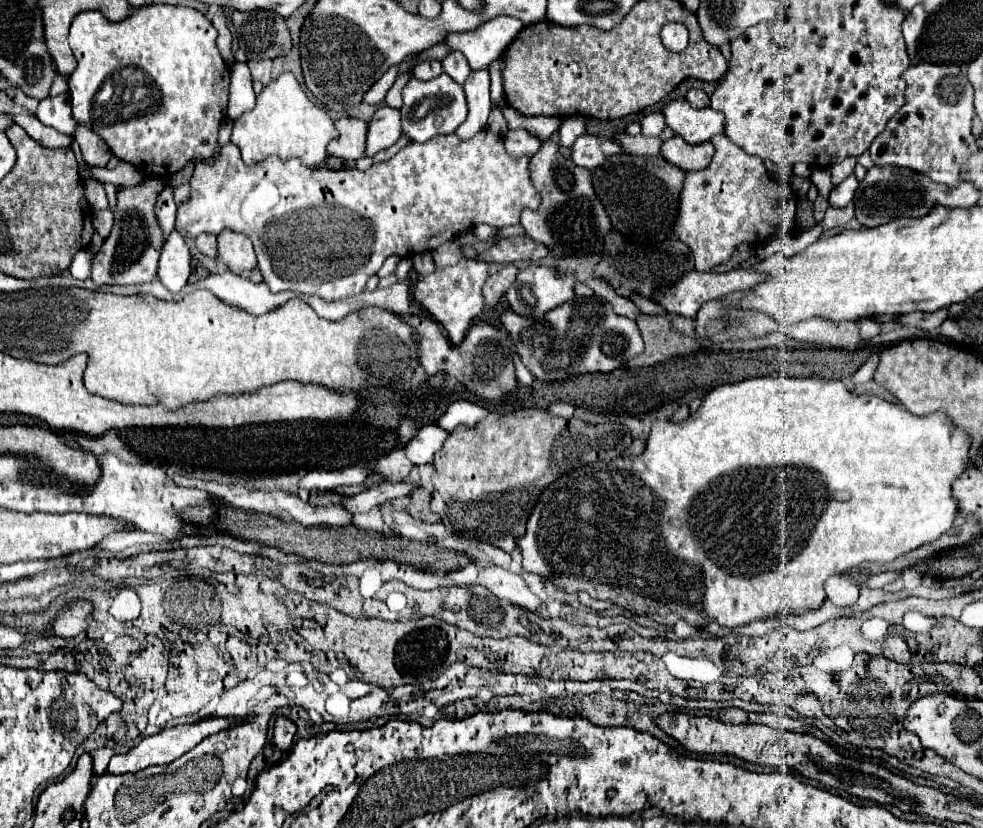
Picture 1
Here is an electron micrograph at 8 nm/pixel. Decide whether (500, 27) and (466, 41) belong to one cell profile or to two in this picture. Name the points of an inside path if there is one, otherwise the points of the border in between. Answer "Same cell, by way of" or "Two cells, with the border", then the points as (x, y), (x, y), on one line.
Same cell, by way of (481, 41)

